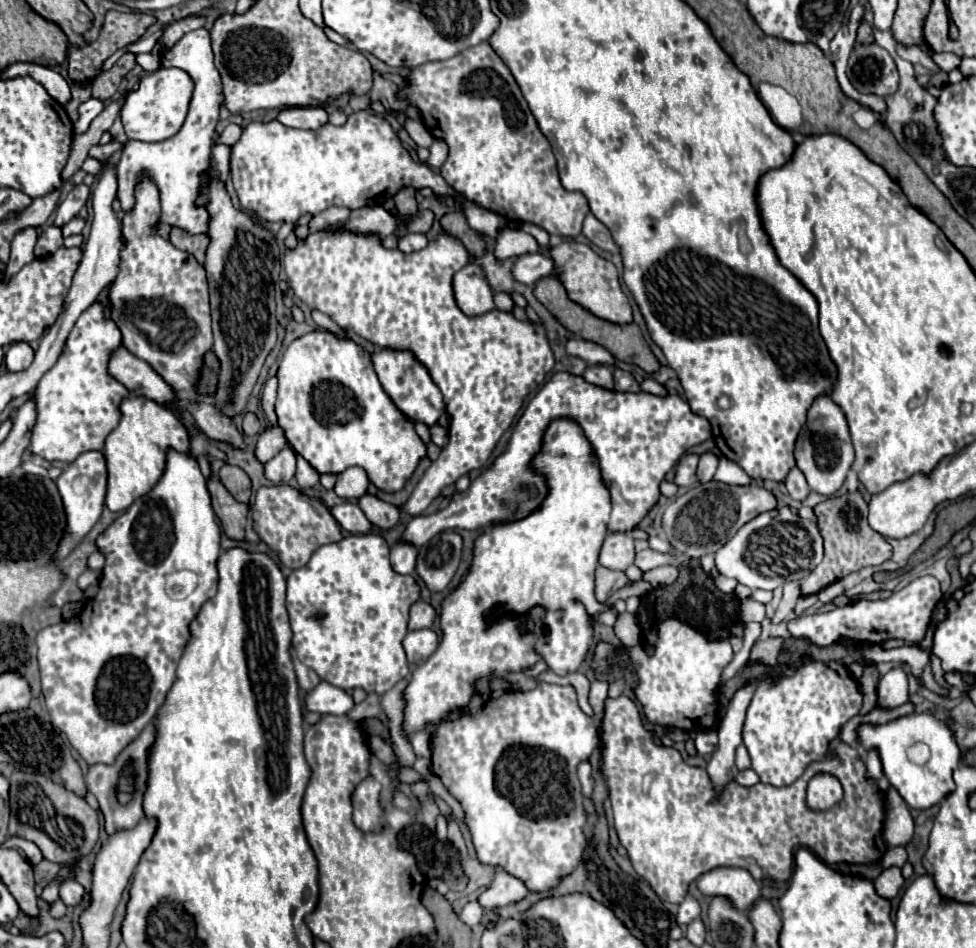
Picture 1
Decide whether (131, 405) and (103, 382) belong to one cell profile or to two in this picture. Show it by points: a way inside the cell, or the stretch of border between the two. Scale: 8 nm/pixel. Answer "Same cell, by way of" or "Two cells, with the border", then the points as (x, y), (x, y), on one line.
Two cells, with the border (102, 451), (108, 434), (115, 430), (120, 423), (122, 417), (120, 404), (126, 396), (129, 396), (129, 393)

